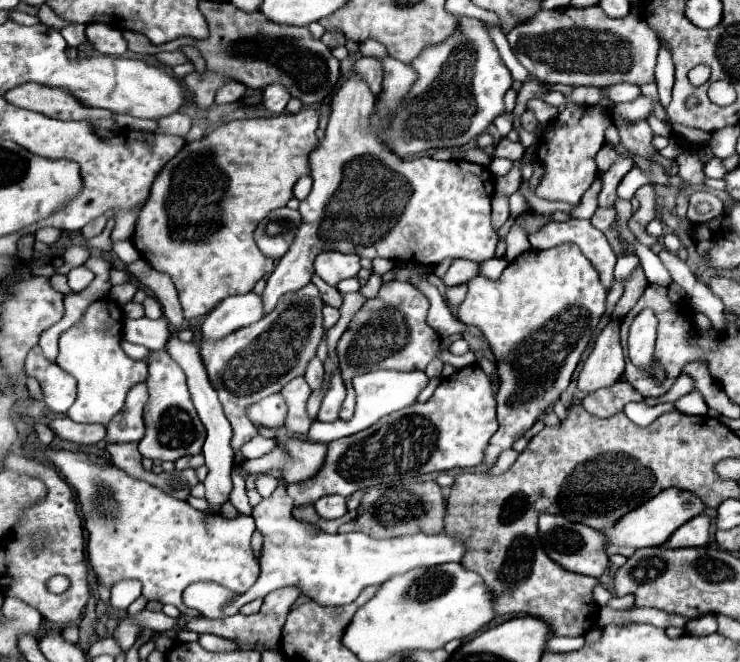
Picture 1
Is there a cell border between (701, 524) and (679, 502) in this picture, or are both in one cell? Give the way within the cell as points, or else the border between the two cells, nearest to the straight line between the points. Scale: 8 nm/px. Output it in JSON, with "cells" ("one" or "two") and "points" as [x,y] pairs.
{"cells":"two","points":[[661,546],[663,543],[666,543],[666,540],[670,539],[670,536],[678,528],[682,527],[682,524],[703,513]]}

